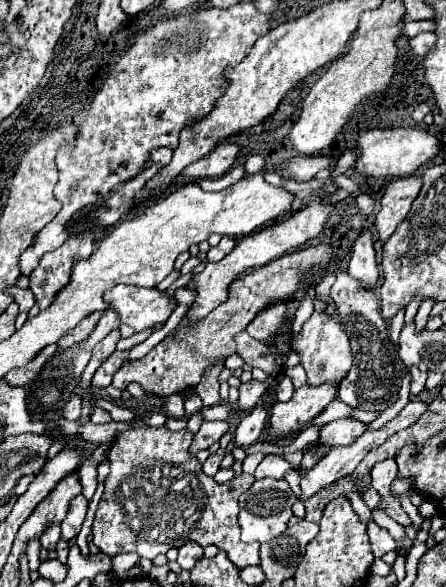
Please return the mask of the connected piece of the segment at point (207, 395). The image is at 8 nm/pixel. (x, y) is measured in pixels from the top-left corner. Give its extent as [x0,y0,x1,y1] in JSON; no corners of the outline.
[196,362,224,406]

